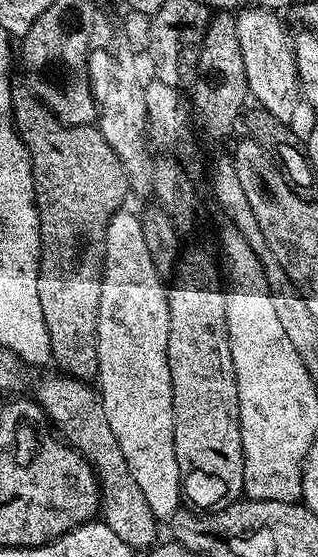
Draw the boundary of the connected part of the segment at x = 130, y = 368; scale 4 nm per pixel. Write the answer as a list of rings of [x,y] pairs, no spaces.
[[[120,210],[107,223],[107,233],[103,239],[103,277],[101,278],[101,306],[97,318],[97,362],[99,375],[97,377],[97,391],[103,397],[105,418],[109,418],[109,427],[113,430],[113,438],[117,438],[117,446],[121,446],[121,454],[125,454],[125,462],[129,462],[129,474],[133,482],[137,482],[137,490],[145,494],[145,502],[149,502],[149,510],[159,522],[170,521],[171,517],[181,508],[181,485],[179,483],[179,467],[177,454],[173,446],[173,382],[169,374],[167,361],[167,347],[169,346],[169,302],[167,301],[168,285],[159,276],[153,261],[149,258],[148,247],[145,246],[142,222],[138,215],[128,210]]]

